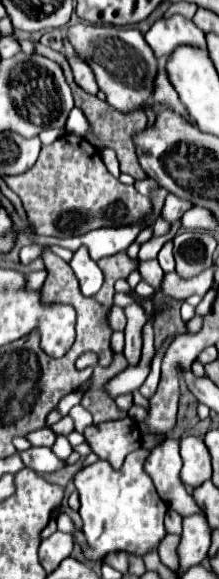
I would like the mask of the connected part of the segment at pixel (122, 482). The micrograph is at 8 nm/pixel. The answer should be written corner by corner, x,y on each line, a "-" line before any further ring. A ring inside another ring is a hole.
139,448
125,458
119,470
115,470
109,462
99,460
75,474
75,488
81,496
79,514
83,518
83,532
87,540
83,554
87,560
101,562
109,552
117,550
145,556
147,552
157,552
161,540
167,536
163,524
167,504
159,500
151,478
143,470
143,462
147,456
149,452

